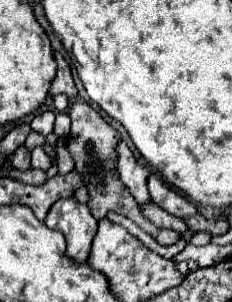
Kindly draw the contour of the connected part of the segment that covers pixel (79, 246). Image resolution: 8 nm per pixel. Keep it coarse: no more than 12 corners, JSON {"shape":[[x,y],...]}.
{"shape":[[76,198],[52,204],[44,224],[64,234],[66,254],[88,260],[98,222]]}

